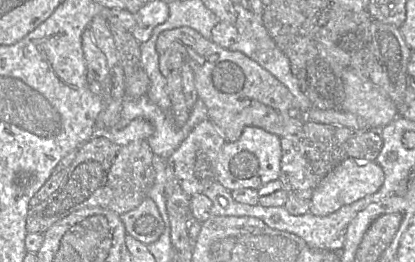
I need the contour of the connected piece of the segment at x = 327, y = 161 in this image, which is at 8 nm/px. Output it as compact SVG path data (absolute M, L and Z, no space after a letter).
M307 120L298 133L280 138L282 157L278 179L286 192L284 207L292 215L303 215L309 212L314 190L342 161L346 158L375 161L383 146L377 130L353 130L345 126L311 120Z

